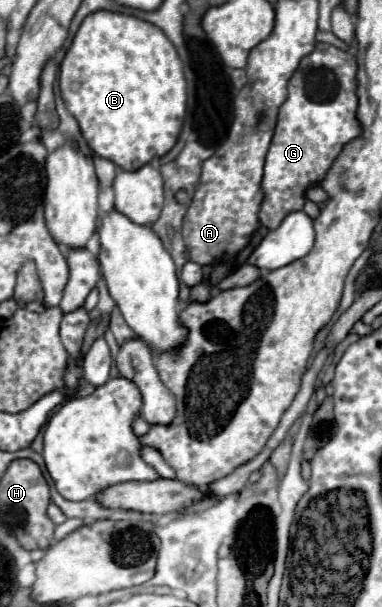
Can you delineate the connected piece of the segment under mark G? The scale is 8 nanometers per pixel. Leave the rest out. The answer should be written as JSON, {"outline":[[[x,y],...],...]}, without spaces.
{"outline":[[[318,43],[316,49],[300,61],[300,67],[288,83],[288,99],[280,107],[276,133],[264,165],[264,201],[260,207],[260,223],[276,229],[282,219],[302,209],[306,189],[320,183],[342,147],[362,135],[362,125],[356,119],[356,57],[328,43]]]}

